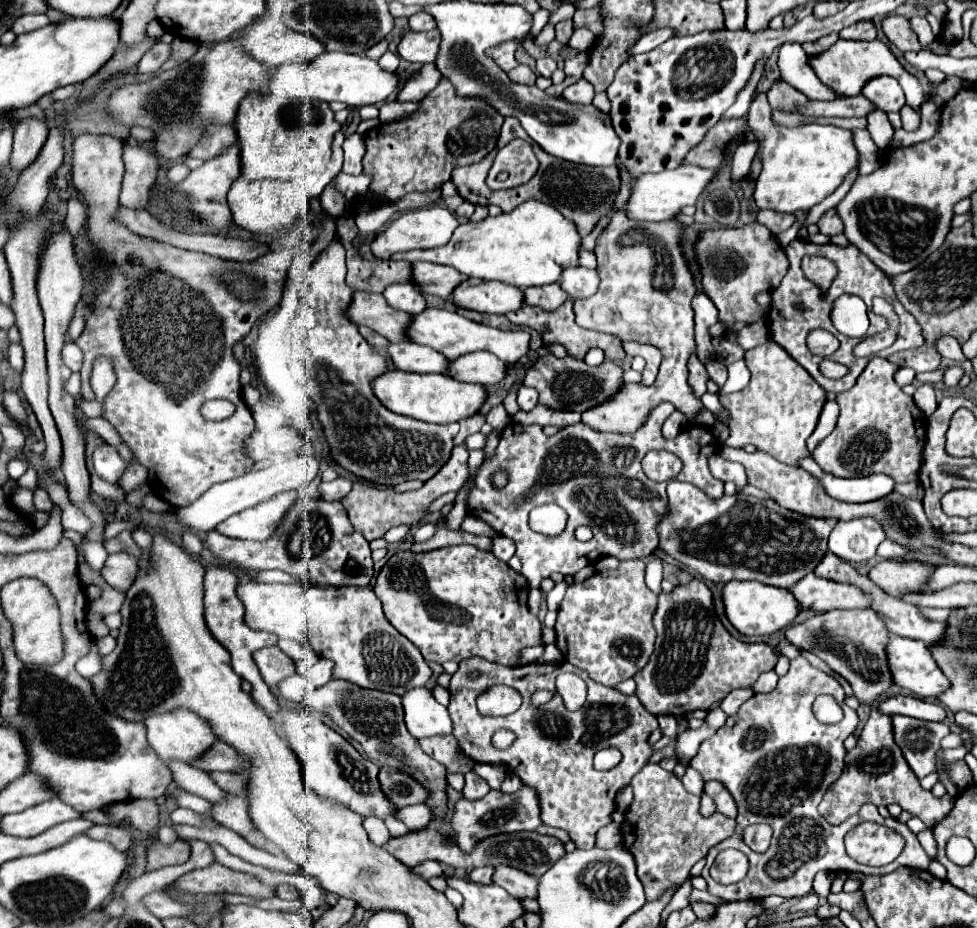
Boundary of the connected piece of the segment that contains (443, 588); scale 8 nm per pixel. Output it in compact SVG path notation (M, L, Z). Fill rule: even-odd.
M448 546L432 550L428 554L416 554L412 550L396 552L376 578L374 594L384 606L386 620L406 636L428 662L444 664L446 660L460 662L470 656L480 656L488 662L518 666L522 648L540 646L542 626L528 610L528 586L526 580L514 572L506 562L500 562L492 552L478 550L474 546Z

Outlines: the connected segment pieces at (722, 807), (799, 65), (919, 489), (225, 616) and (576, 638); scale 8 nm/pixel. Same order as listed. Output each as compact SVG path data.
M716 780L706 782L706 784L704 784L704 794L714 800L716 812L720 812L720 814L724 814L724 816L728 816L728 818L736 818L734 798L728 794L728 790L726 790L720 782L716 782Z
M786 42L784 46L780 46L778 68L782 72L782 80L804 92L810 100L832 102L842 98L832 88L824 86L820 78L816 78L812 68L806 64L806 54L798 42Z
M918 480L904 482L904 484L896 484L896 490L898 490L902 496L914 498L914 500L922 500L922 496L924 496L924 486L920 486Z
M210 566L204 576L204 618L212 636L230 652L234 672L252 684L252 698L268 712L270 718L276 718L280 708L278 700L260 678L260 672L256 670L256 662L252 654L264 646L272 646L278 638L268 632L256 632L244 624L244 604L236 596L236 586L238 586L238 576L234 570L222 568L222 566Z
M622 560L614 570L600 570L586 578L584 582L576 582L568 588L556 618L556 646L564 654L564 660L574 664L576 668L588 672L594 682L602 686L616 686L618 682L632 678L638 670L642 670L654 650L654 628L652 614L656 610L656 594L644 584L644 562L642 560Z

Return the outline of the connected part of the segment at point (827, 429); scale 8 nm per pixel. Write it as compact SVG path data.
M830 400L830 402L824 404L822 414L820 414L820 420L818 420L818 424L816 424L816 430L814 430L814 434L808 438L808 450L814 450L814 446L816 446L818 442L822 442L822 440L834 430L839 413L839 405L837 402L834 402L834 400Z

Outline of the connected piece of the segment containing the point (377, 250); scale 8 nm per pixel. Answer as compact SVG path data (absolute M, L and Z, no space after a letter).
M428 206L428 208L410 210L410 212L404 212L400 218L392 220L384 228L384 232L378 232L374 236L374 240L370 242L370 250L376 258L388 260L396 252L408 252L408 250L414 250L414 248L436 248L436 246L442 246L450 240L456 226L458 226L458 220L448 208Z

